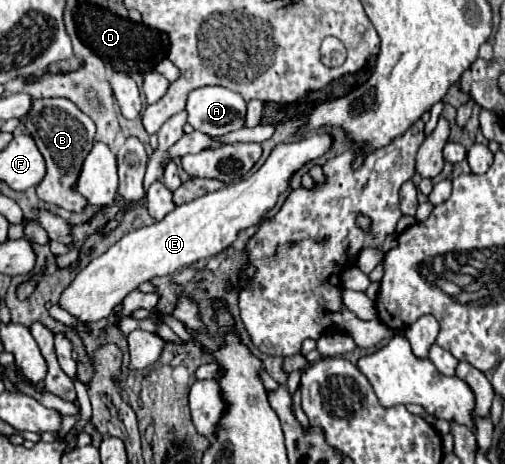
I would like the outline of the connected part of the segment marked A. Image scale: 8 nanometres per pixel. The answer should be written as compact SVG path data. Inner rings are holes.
M203 86L187 98L189 124L209 136L223 136L245 126L247 102L223 86Z

